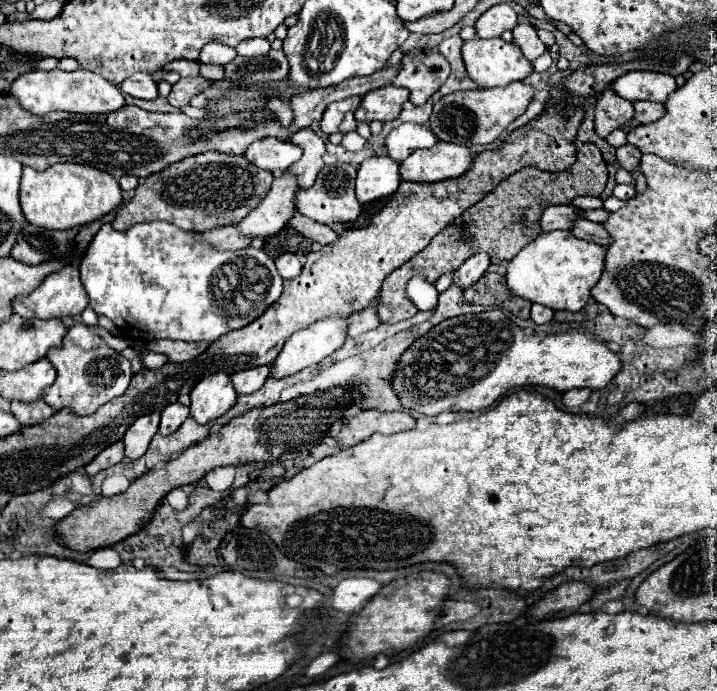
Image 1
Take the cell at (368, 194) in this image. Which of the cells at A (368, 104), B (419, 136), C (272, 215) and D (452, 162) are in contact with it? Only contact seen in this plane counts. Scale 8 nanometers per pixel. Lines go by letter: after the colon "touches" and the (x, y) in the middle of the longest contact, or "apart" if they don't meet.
A: apart
B: touches (392, 159)
C: apart
D: touches (399, 171)

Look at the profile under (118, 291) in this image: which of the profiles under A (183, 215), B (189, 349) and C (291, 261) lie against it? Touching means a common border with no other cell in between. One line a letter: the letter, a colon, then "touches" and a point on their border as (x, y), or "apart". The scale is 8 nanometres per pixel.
A: touches (153, 221)
B: touches (177, 339)
C: touches (278, 271)

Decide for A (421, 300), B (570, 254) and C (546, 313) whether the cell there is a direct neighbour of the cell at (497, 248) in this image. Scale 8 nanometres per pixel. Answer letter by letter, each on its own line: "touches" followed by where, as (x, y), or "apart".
A: touches (406, 285)
B: touches (523, 247)
C: apart

